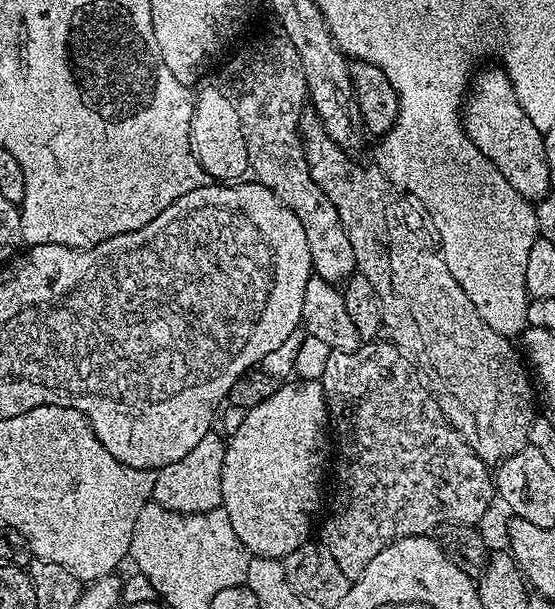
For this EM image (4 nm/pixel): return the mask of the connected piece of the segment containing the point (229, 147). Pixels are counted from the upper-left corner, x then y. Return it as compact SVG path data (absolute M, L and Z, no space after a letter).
M283 34L276 35L261 36L243 45L217 73L204 77L195 92L189 146L206 177L230 185L258 184L271 190L303 222L315 275L340 285L354 275L355 250L351 250L351 238L347 238L331 198L315 186L315 178L307 170L299 131L301 100L303 104L307 96L305 75L295 46Z

